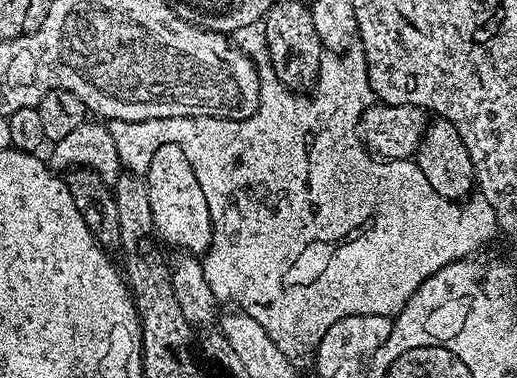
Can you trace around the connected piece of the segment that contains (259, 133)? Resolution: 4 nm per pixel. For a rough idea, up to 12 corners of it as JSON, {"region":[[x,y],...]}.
{"region":[[256,24],[242,121],[110,121],[187,155],[203,275],[291,359],[498,236],[480,195],[359,147],[365,52],[306,95]]}

